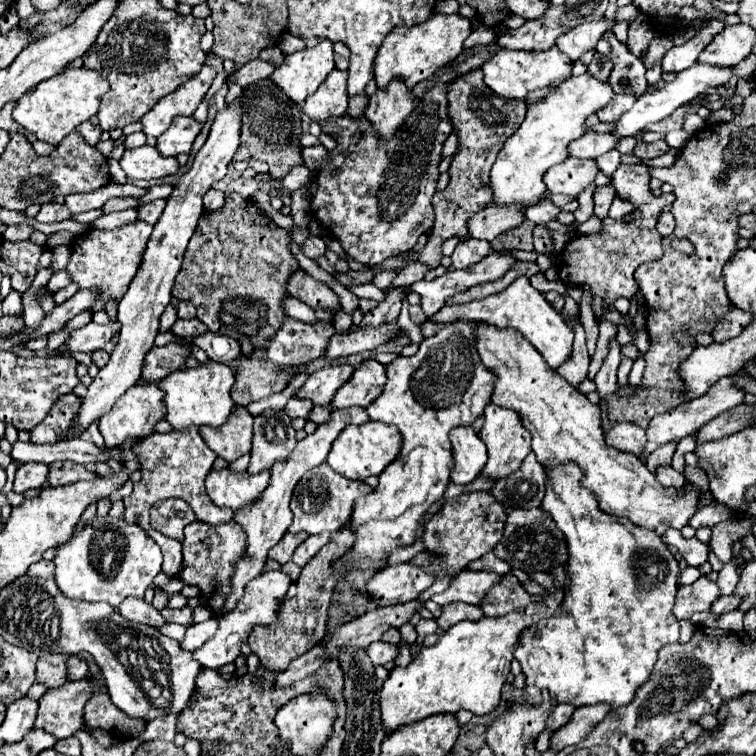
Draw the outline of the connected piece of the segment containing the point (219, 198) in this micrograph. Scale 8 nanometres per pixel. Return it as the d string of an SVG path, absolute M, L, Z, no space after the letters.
M210 188L204 194L204 208L206 210L216 210L216 208L222 208L222 206L224 206L224 192Z

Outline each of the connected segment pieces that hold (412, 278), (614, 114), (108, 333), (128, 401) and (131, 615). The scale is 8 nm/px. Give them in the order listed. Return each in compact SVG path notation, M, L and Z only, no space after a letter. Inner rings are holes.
M414 262L414 264L406 266L404 270L400 270L400 272L398 272L398 276L394 278L394 282L392 282L388 288L402 286L402 284L414 284L414 282L422 280L426 272L428 272L428 266L424 266L424 264L420 264L420 262Z
M616 94L604 108L596 112L596 116L600 118L600 122L616 122L626 110L632 108L634 102L636 102L636 96L632 94Z
M88 322L84 328L74 330L70 340L66 342L66 348L70 352L86 352L92 354L94 350L100 350L106 342L112 340L114 334L120 332L120 322L110 322L108 326L100 326L96 322Z
M134 384L126 390L124 396L116 400L110 412L106 412L100 422L98 430L104 436L106 448L116 448L128 438L146 438L154 434L154 424L166 416L166 404L164 404L164 392L156 384Z
M128 596L126 600L120 602L118 606L118 612L130 620L130 622L136 622L136 624L150 624L150 626L162 626L164 624L164 618L160 616L160 612L146 604L144 598L136 598L136 596Z

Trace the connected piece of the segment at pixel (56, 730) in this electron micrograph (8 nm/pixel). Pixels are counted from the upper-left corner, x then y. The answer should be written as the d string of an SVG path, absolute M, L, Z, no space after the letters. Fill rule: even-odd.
M82 678L48 690L40 698L36 728L44 728L58 738L74 736L84 728L84 706L92 696L92 680Z

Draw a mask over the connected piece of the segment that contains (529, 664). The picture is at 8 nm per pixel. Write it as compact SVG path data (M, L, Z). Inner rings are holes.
M576 464L544 466L546 492L540 508L552 516L558 530L566 538L568 548L568 592L560 604L560 612L548 620L538 620L528 626L514 656L522 664L526 676L526 694L532 702L540 704L540 692L548 688L550 696L558 702L578 706L598 704L608 700L614 708L628 704L636 688L648 680L656 664L658 650L664 644L678 642L680 624L672 614L674 596L678 590L678 560L670 554L660 534L640 528L630 520L610 516L598 508L598 498L580 484L582 472Z

